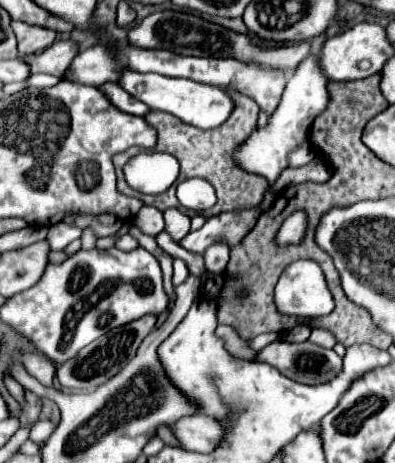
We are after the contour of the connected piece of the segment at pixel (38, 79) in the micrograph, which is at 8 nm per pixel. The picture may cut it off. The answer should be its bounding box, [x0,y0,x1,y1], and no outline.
[27,74,60,88]

